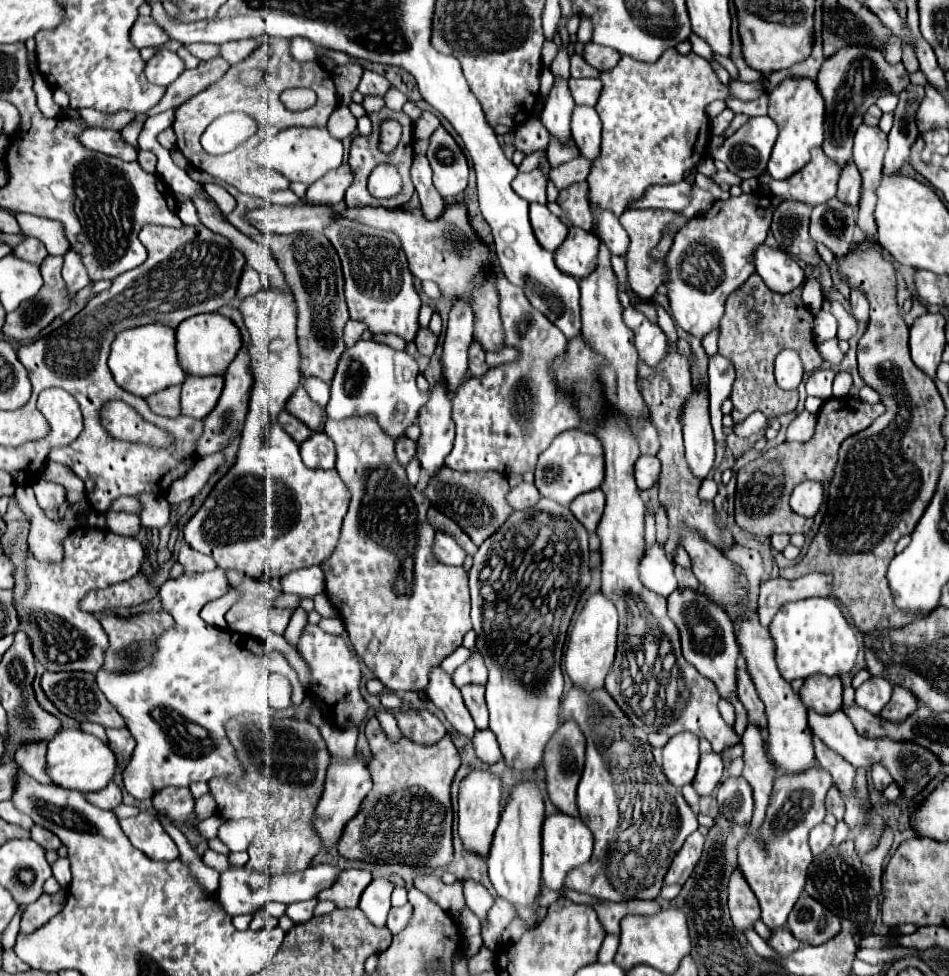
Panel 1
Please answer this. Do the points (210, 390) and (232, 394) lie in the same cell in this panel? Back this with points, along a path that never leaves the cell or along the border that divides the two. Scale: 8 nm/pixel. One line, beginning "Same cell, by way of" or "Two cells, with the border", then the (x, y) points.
Two cells, with the border (203, 420), (218, 404), (224, 389), (223, 375)

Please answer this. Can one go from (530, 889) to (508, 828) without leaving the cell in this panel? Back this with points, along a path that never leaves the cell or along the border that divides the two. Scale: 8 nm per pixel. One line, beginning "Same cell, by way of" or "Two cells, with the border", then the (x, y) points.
Same cell, by way of (515, 860)

